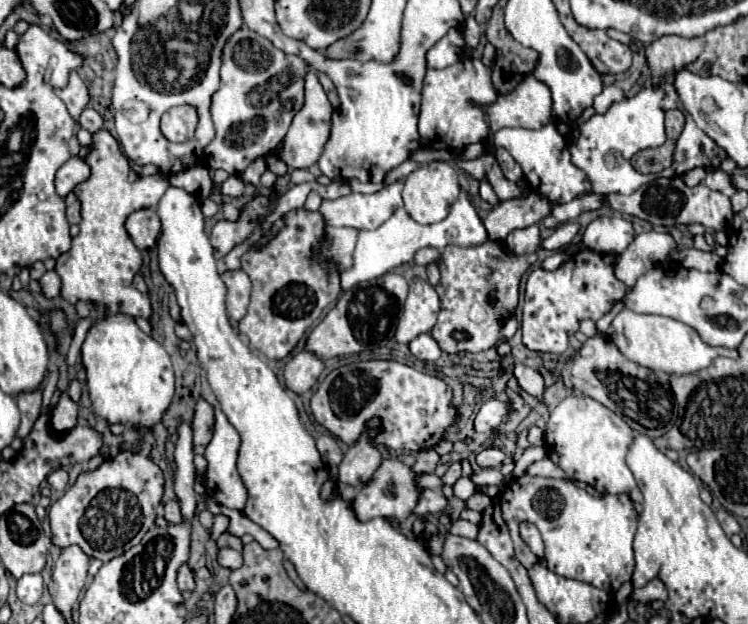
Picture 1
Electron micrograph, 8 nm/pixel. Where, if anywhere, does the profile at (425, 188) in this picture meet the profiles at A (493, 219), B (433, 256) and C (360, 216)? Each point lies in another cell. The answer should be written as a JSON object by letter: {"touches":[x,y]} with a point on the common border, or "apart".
{"A":"apart","B":"apart","C":{"touches":[401,195]}}

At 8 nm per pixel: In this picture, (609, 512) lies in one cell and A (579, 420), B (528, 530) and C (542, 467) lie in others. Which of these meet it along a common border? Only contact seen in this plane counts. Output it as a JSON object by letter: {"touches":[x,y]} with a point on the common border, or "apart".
{"A":{"touches":[615,493]},"B":{"touches":[540,534]},"C":{"touches":[545,476]}}

